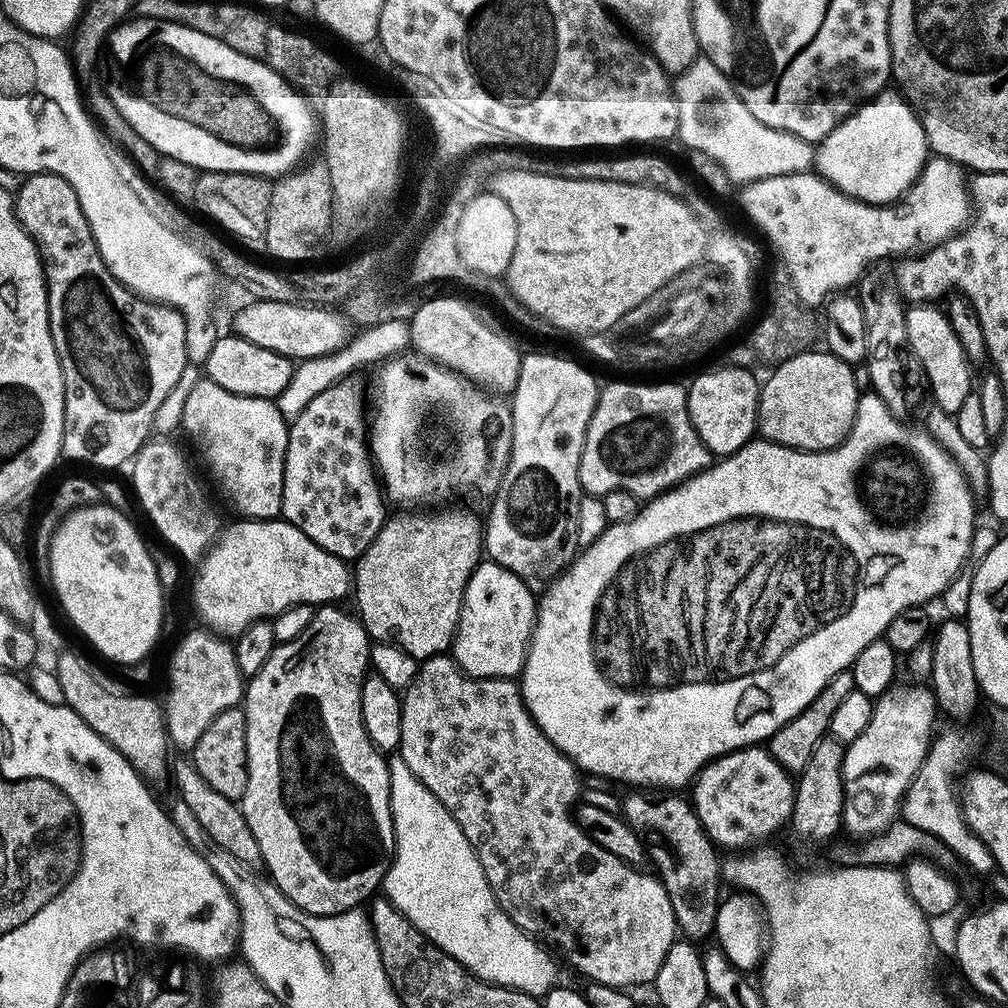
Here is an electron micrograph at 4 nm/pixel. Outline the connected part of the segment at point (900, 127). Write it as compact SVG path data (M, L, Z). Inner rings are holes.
M885 90L874 100L860 105L825 140L821 140L814 152L814 168L838 190L842 190L855 200L867 204L894 204L908 187L920 177L920 171L930 158L930 149L920 120L907 100L896 90Z

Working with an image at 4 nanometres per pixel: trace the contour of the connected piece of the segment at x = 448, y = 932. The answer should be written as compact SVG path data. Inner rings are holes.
M399 754L388 760L388 769L396 851L388 873L384 875L383 895L397 912L401 912L423 936L427 936L428 941L453 956L462 967L473 972L480 980L485 980L488 984L500 984L503 988L516 988L537 998L547 996L557 983L553 953L541 947L500 909L472 844L466 834L462 834L462 826L458 826L446 806L442 806L442 802L438 802L438 798L434 798L434 794L430 794L430 790L426 790L426 786L422 786L418 778L414 778L410 766L406 766Z

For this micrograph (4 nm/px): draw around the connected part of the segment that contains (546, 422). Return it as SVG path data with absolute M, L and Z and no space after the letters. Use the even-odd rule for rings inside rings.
M532 352L529 356L525 355L520 361L518 382L510 396L510 407L512 409L513 422L513 446L511 448L511 457L505 476L500 482L500 486L491 499L492 508L490 514L486 516L484 524L484 535L482 542L485 553L491 560L491 563L498 564L513 572L515 576L520 577L529 588L536 590L538 586L547 586L576 559L579 551L579 544L577 540L577 520L578 510L581 500L584 495L583 488L580 485L580 460L582 450L584 449L584 439L586 438L586 430L590 426L590 416L594 414L596 409L596 396L556 396L556 372L568 372L572 368L572 364L564 356L551 356L548 352Z

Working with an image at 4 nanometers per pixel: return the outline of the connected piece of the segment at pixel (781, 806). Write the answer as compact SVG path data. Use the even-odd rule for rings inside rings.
M749 746L717 756L700 769L695 784L691 799L696 816L704 833L721 849L744 850L759 845L759 840L774 835L792 819L792 804L796 801L793 777L769 754L767 747Z

